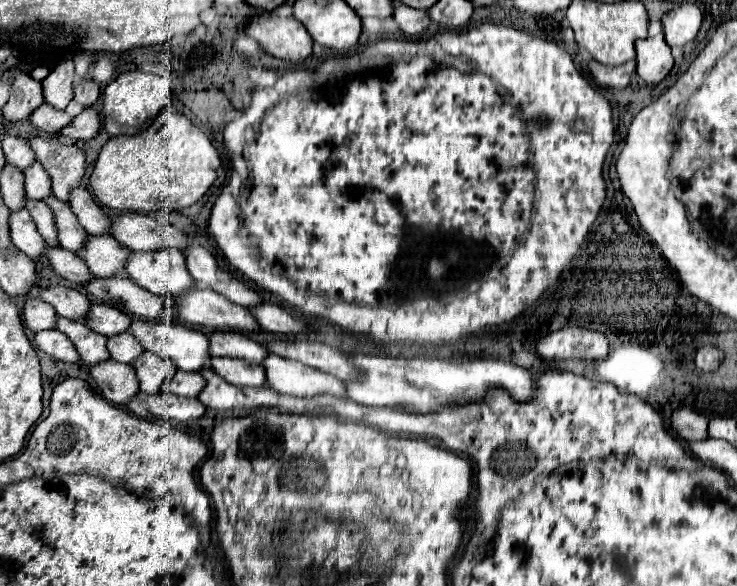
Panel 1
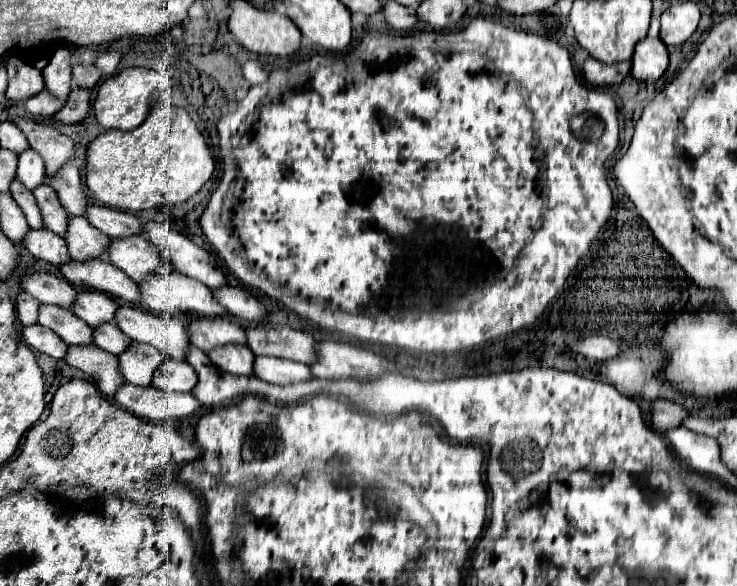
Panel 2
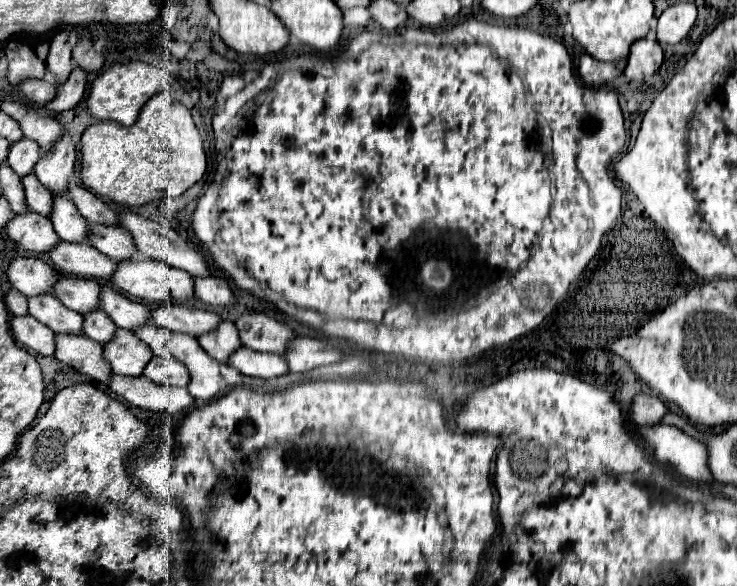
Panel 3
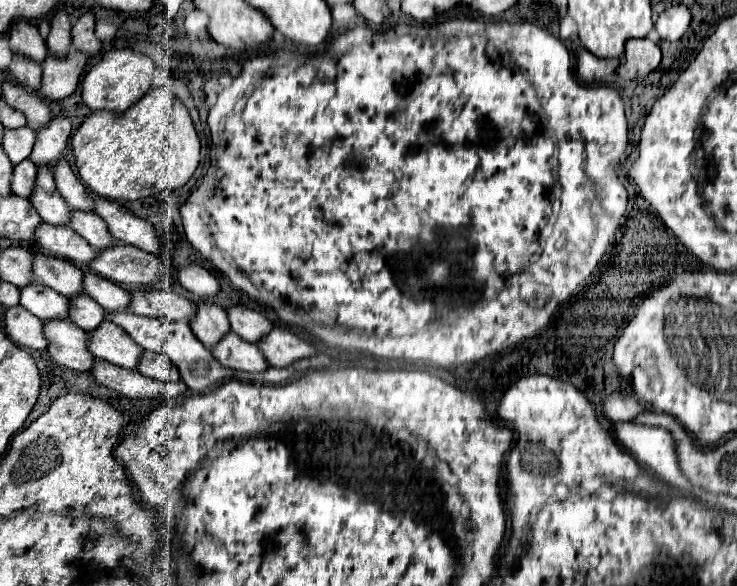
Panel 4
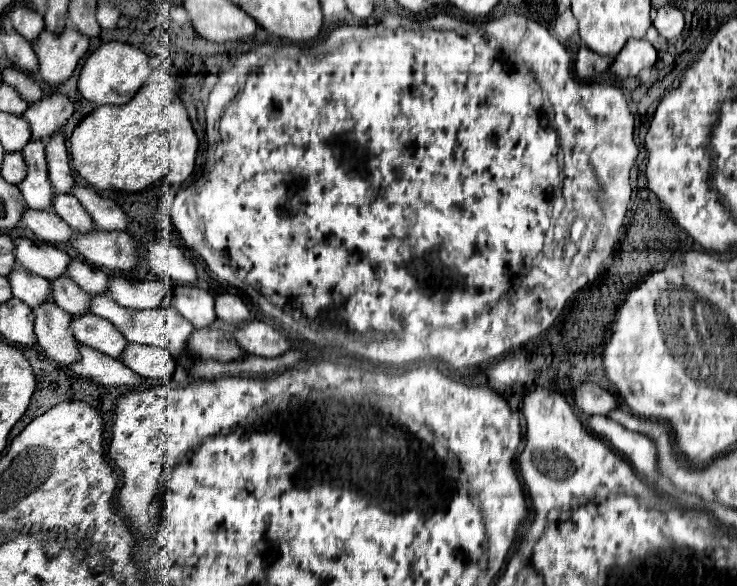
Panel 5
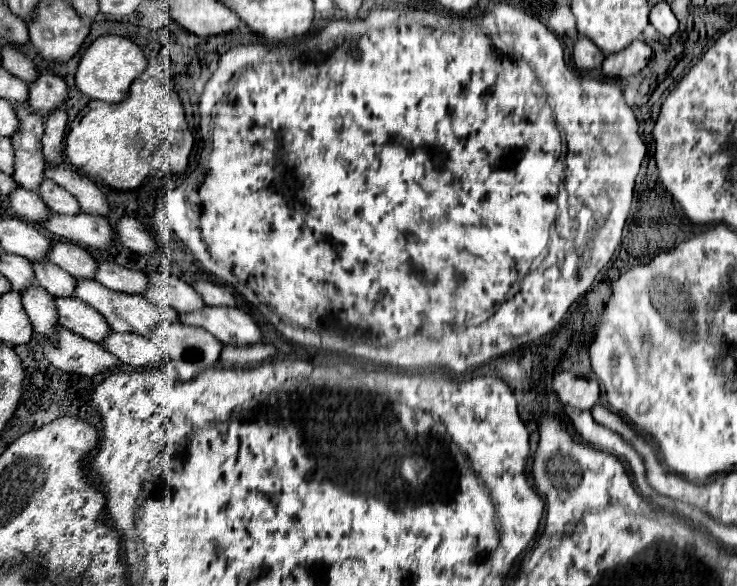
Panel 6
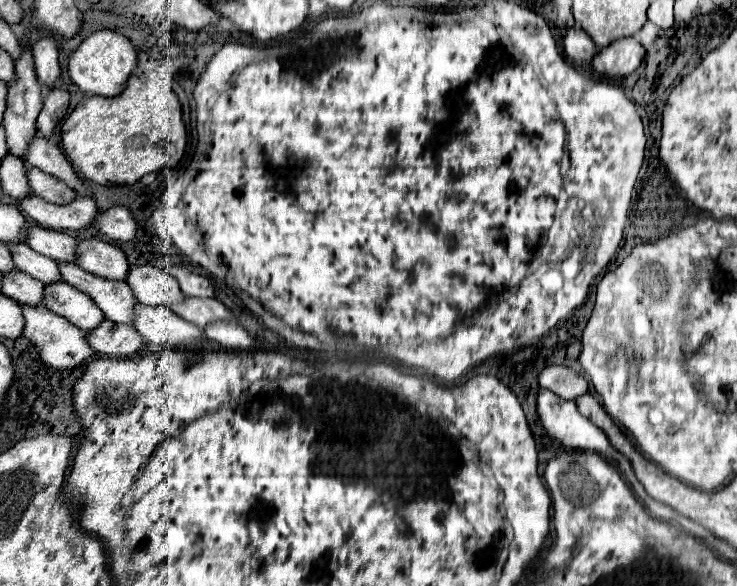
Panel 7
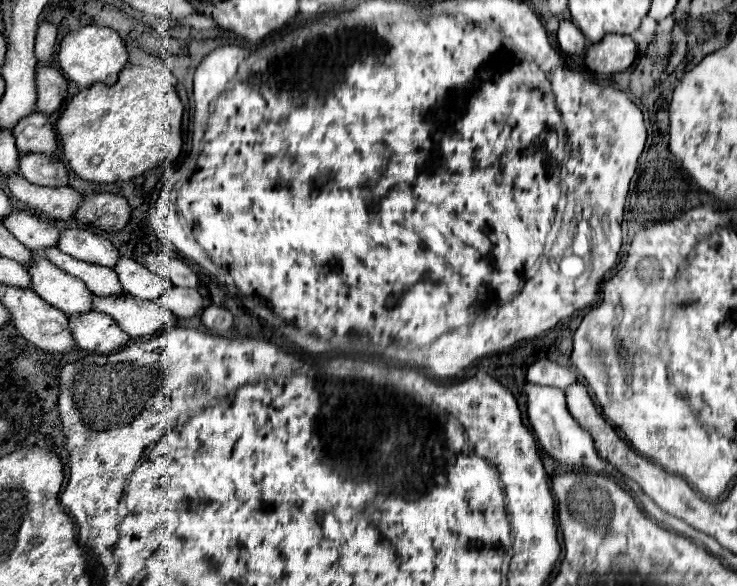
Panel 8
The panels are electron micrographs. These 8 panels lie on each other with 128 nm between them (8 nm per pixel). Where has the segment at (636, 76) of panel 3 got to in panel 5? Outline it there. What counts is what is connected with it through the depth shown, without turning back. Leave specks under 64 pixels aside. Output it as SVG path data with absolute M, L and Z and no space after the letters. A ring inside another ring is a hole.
M630 38L624 46L624 50L616 56L614 64L612 64L612 72L616 76L622 76L622 78L628 78L628 76L638 76L640 70L644 68L652 68L656 64L656 48L646 42L646 40L636 40L636 38Z

